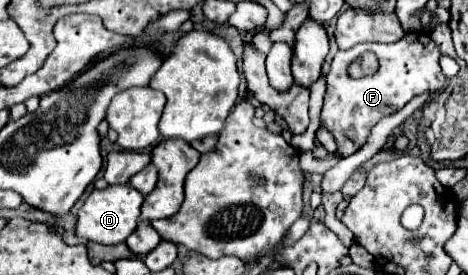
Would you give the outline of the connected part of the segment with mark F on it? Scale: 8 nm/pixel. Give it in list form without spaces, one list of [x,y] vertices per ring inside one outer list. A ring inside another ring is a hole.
[[[423,31],[419,33],[407,33],[397,43],[361,43],[347,51],[337,51],[331,69],[327,73],[327,93],[321,109],[321,125],[335,137],[337,151],[335,155],[339,159],[345,159],[359,151],[367,139],[371,129],[387,115],[393,115],[395,111],[403,109],[415,95],[421,95],[425,91],[437,93],[445,87],[447,79],[441,73],[439,67],[439,49],[431,41],[431,37]],[[371,51],[379,59],[379,69],[371,77],[351,79],[347,75],[347,65],[357,59],[361,53]]]

